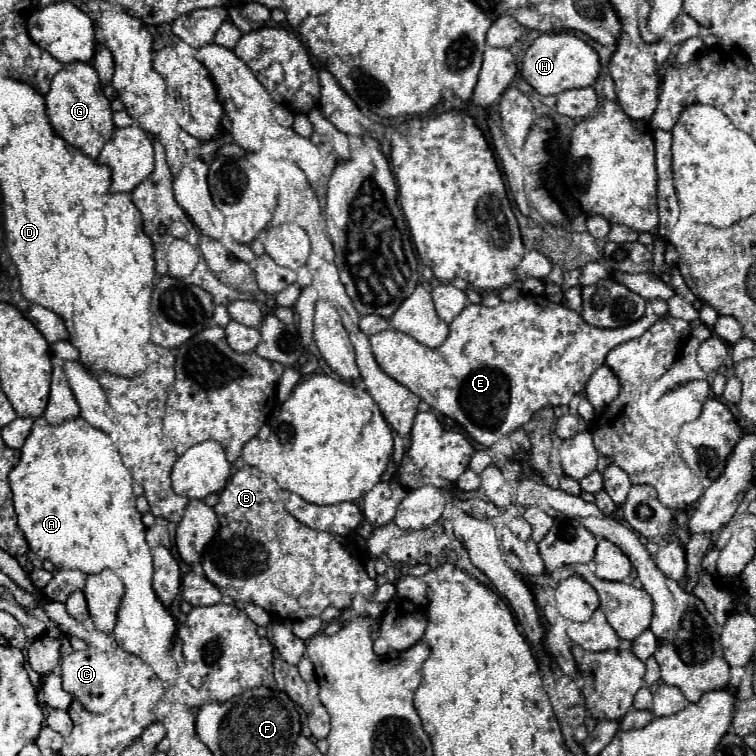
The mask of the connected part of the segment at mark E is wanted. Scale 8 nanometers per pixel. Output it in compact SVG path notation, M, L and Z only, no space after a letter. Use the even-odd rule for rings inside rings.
M524 294L516 300L500 302L494 308L468 304L448 324L450 334L438 348L428 348L416 342L412 336L392 328L370 336L370 344L380 368L388 376L420 396L426 404L430 404L432 410L450 416L456 424L462 426L466 436L490 448L512 430L522 428L538 410L556 406L566 408L572 396L584 390L590 374L604 364L604 358L612 348L642 336L660 318L662 316L652 312L624 328L596 328L586 324L574 308L562 302L550 302L546 298L538 298L536 294Z

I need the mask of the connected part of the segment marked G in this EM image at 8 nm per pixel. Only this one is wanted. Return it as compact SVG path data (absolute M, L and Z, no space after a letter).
M68 64L54 78L50 92L44 96L46 114L50 118L50 126L56 136L60 136L66 144L82 150L90 158L98 158L104 144L112 138L112 112L110 100L100 90L100 78L90 64Z

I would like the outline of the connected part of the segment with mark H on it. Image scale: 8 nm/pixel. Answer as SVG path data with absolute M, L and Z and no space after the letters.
M540 34L522 58L522 78L540 94L560 94L568 88L593 86L601 71L597 52L573 34Z

